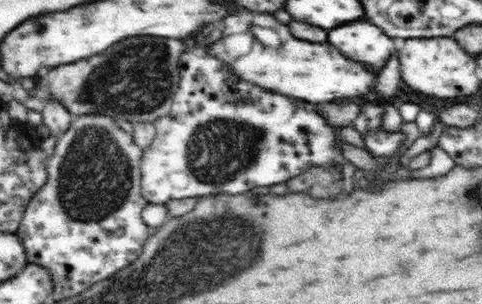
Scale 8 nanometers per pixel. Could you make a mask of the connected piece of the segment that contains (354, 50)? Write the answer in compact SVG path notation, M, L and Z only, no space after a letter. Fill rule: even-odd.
M355 18L343 22L331 30L327 30L327 40L347 54L355 54L355 58L367 58L367 62L385 62L391 54L393 40L383 32L377 23Z

